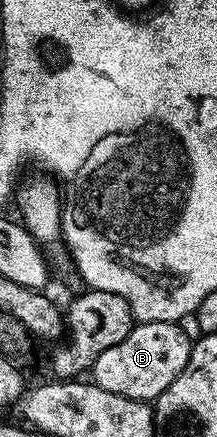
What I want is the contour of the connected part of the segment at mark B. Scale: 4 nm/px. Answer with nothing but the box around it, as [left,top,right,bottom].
[90,322,193,402]

